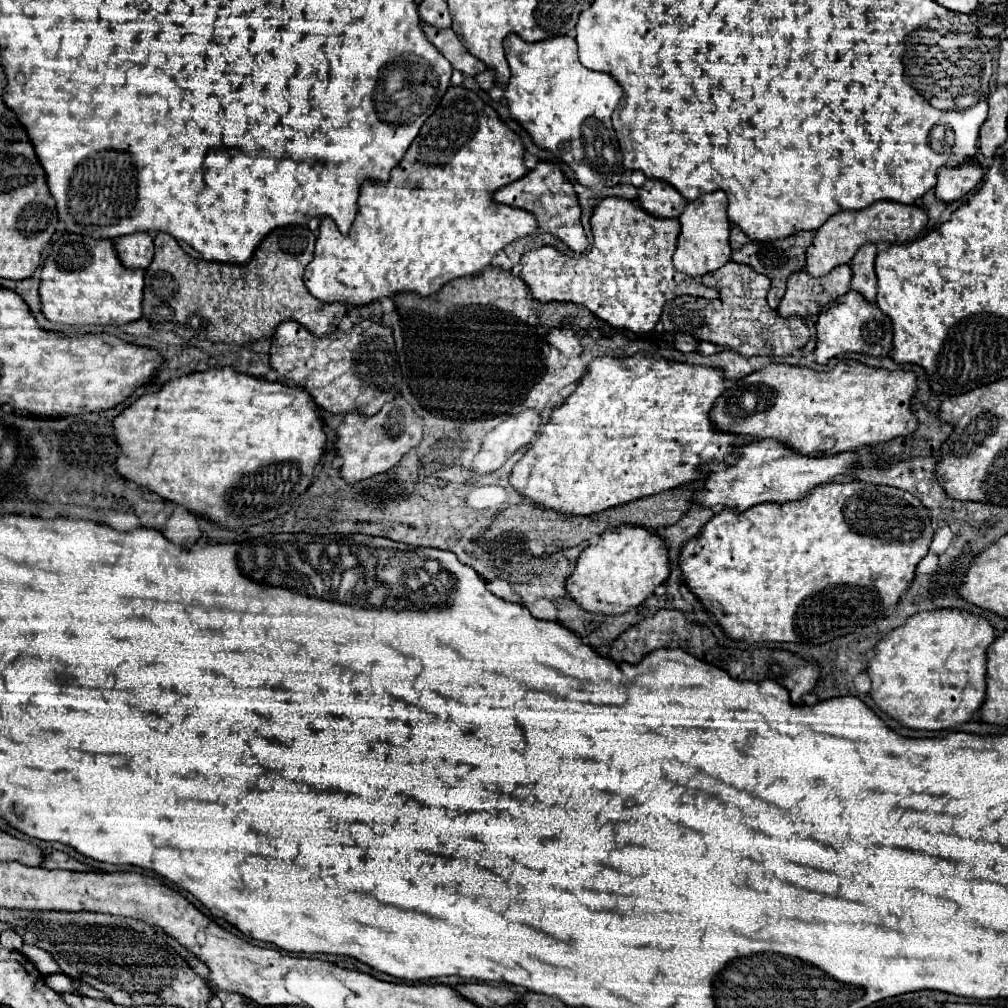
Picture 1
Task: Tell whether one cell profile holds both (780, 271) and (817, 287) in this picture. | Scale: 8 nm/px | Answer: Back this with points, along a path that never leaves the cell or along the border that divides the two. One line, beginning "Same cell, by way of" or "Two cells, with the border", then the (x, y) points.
Two cells, with the border (777, 309), (781, 298), (785, 295), (789, 276), (793, 272), (797, 272), (797, 270), (805, 269)

